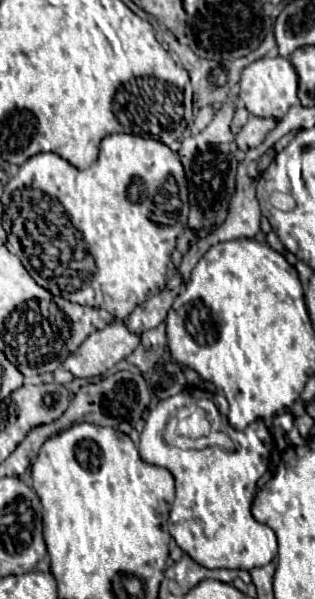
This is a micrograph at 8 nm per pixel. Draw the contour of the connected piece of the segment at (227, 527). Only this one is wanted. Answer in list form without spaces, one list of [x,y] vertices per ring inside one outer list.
[[[184,390],[168,400],[160,400],[150,412],[138,444],[144,462],[168,468],[176,478],[176,500],[168,520],[170,536],[194,562],[206,568],[252,570],[266,566],[276,556],[276,534],[266,524],[254,520],[250,506],[256,482],[269,467],[273,437],[264,422],[257,420],[246,430],[234,430],[228,424],[228,436],[236,444],[234,452],[222,448],[191,449],[187,441],[173,441],[170,414],[178,406],[186,406],[188,398],[190,392]]]

